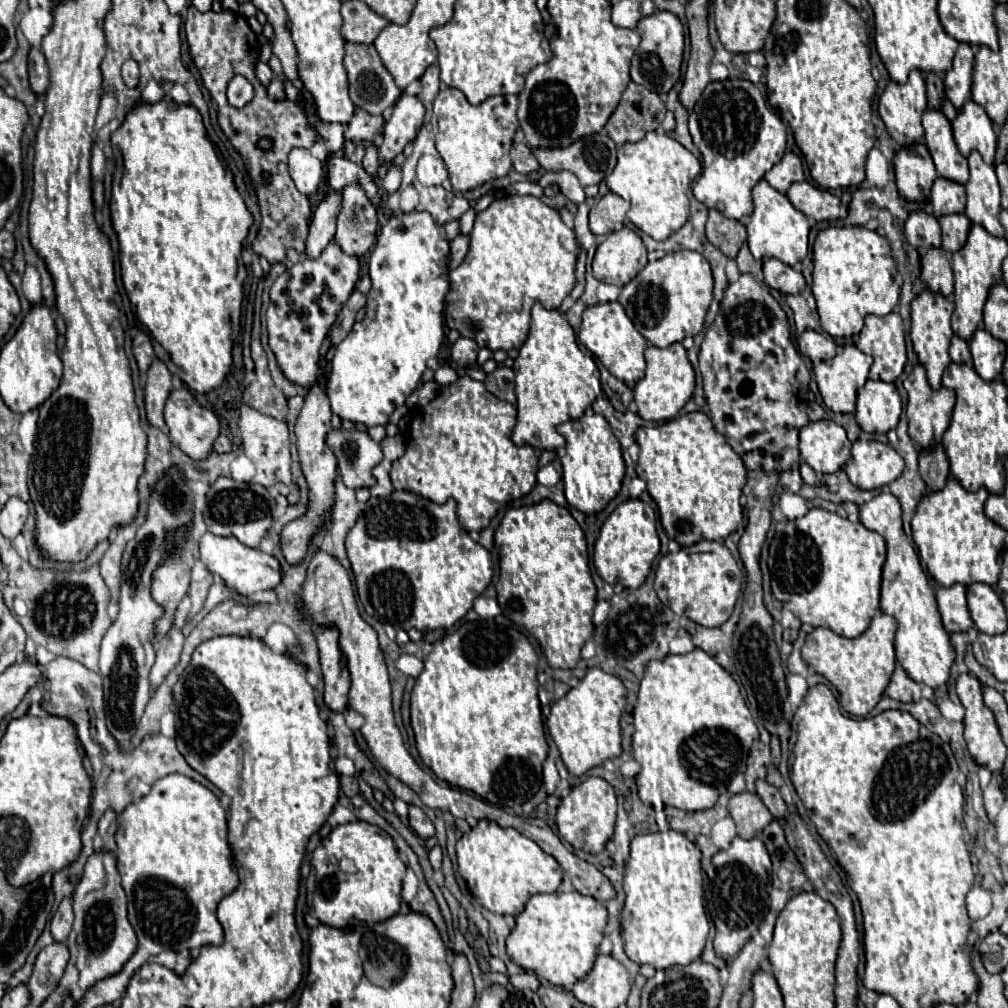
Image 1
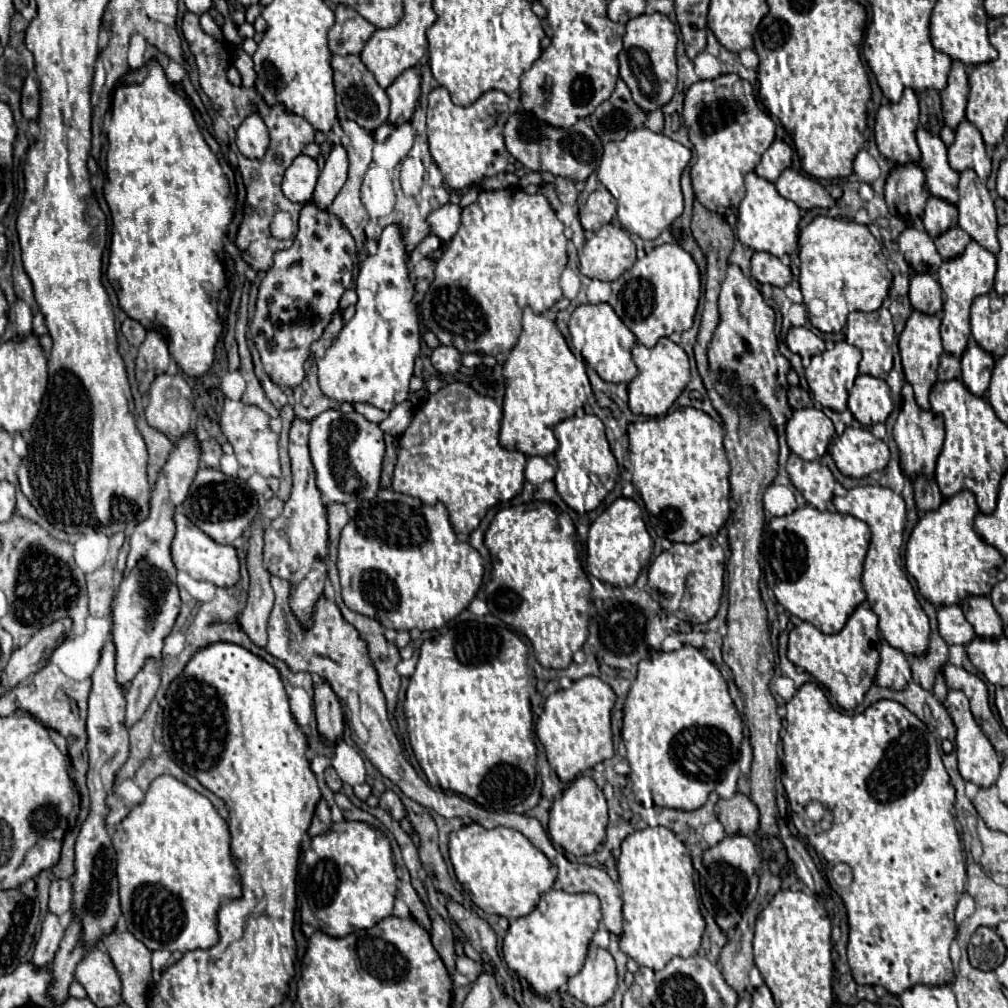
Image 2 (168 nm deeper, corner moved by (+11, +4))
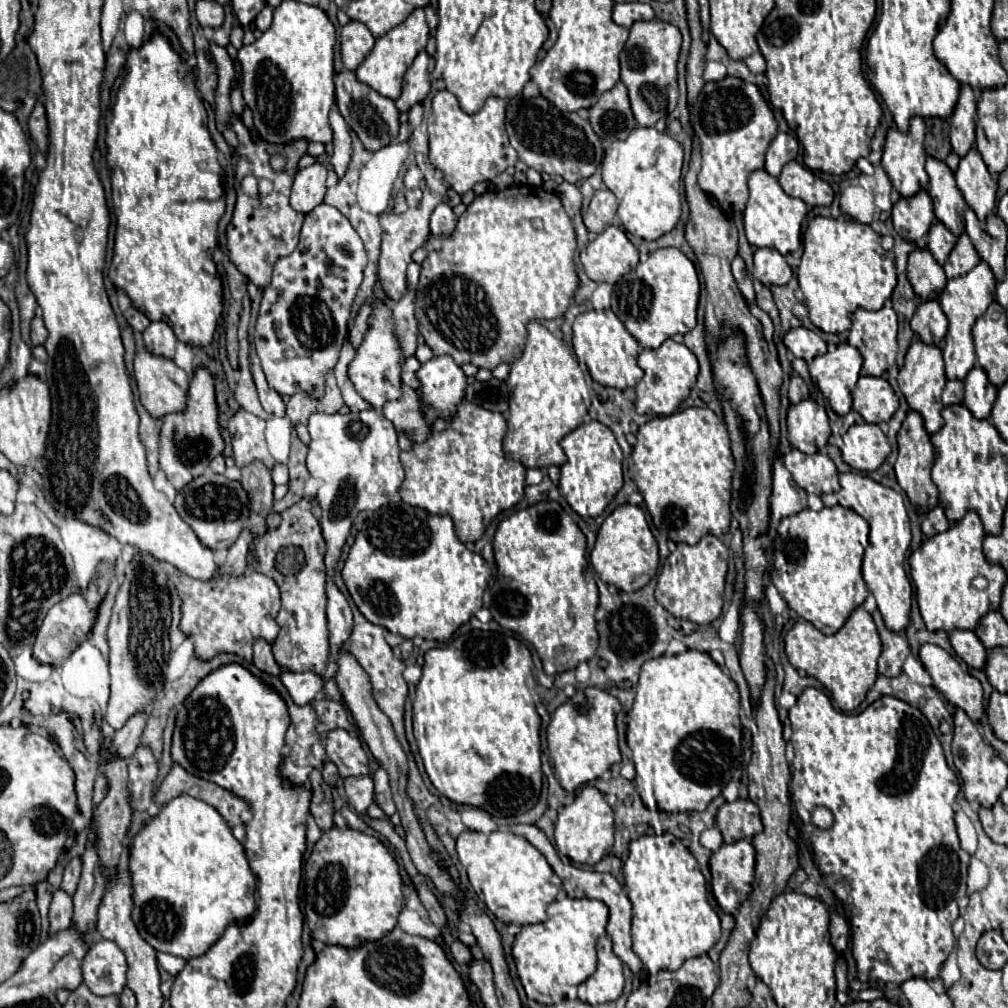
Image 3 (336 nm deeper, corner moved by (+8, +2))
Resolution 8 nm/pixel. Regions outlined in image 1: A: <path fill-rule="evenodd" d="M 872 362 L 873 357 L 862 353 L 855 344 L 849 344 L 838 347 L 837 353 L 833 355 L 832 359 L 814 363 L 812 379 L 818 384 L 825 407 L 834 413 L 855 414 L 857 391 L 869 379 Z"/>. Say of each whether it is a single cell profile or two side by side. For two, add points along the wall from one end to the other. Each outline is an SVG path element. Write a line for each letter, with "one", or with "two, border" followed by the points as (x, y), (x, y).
A: one

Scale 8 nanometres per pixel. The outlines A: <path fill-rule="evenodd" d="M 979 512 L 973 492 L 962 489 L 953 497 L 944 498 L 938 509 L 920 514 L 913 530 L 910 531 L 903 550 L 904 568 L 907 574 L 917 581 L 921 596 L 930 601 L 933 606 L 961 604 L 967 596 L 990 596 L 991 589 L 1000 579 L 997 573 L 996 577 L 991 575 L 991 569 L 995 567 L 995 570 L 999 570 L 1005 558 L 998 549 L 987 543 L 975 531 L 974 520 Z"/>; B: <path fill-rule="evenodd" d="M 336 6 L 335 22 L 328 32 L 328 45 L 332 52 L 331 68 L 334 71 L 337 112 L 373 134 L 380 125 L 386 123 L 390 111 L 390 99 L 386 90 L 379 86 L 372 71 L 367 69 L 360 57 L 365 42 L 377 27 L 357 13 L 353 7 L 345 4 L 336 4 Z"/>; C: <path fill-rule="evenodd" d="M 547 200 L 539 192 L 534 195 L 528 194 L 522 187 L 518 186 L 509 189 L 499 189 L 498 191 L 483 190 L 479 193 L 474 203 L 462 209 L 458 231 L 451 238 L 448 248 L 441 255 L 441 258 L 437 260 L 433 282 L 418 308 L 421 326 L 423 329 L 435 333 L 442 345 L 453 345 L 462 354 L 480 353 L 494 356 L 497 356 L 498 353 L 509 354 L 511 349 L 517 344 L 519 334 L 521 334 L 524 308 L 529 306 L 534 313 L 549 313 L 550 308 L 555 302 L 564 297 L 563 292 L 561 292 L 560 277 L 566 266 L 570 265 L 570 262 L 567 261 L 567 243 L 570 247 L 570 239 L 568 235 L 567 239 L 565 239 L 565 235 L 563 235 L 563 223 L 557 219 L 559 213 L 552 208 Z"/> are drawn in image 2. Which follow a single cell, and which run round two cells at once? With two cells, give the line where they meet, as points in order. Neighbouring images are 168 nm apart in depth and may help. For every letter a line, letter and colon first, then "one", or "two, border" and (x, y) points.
A: one
B: two, border (332, 54), (344, 55), (351, 53), (359, 55)
C: one

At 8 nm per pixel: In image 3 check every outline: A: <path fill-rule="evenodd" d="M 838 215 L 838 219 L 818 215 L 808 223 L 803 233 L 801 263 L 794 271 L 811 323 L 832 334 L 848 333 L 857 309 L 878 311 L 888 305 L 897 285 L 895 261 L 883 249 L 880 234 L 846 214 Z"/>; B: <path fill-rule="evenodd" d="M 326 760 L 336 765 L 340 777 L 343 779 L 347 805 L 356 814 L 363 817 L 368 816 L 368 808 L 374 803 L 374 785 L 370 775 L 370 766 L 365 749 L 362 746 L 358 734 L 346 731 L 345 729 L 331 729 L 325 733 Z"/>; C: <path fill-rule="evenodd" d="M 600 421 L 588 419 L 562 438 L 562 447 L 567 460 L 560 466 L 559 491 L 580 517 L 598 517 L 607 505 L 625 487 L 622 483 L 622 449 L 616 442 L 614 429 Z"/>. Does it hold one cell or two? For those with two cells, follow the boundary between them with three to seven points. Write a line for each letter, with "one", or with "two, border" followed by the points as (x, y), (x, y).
A: one
B: two, border (370, 776), (350, 776), (343, 779)
C: one

